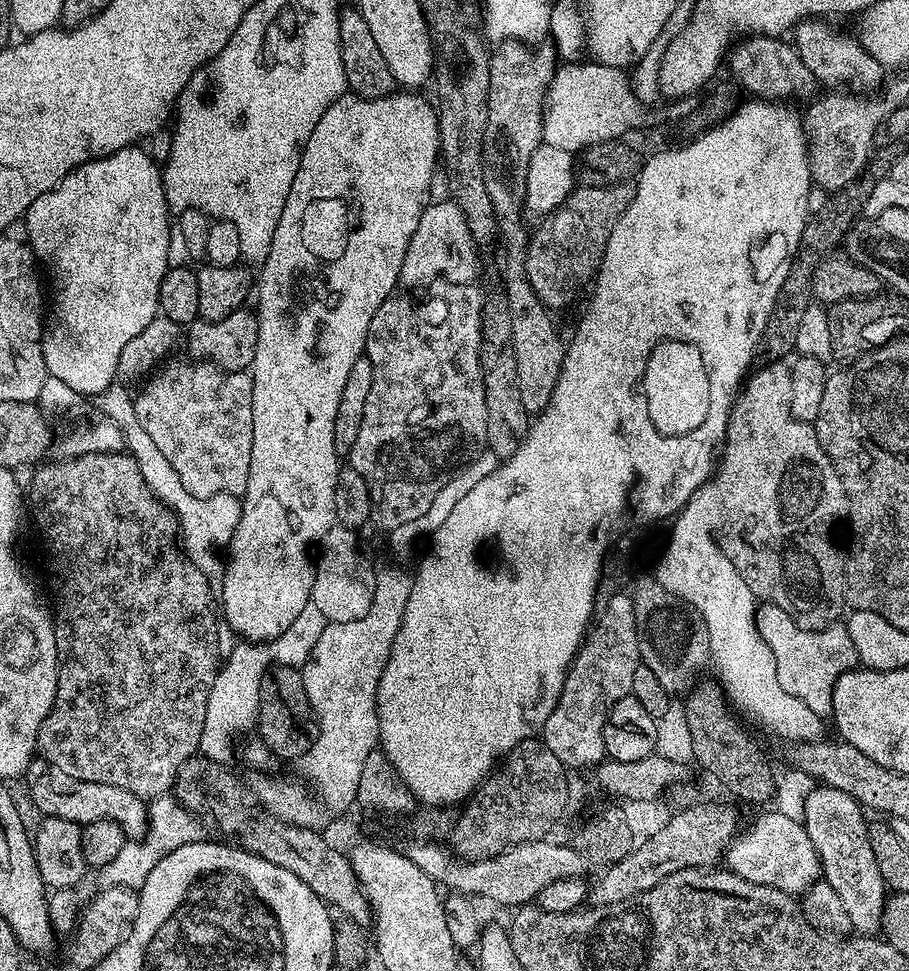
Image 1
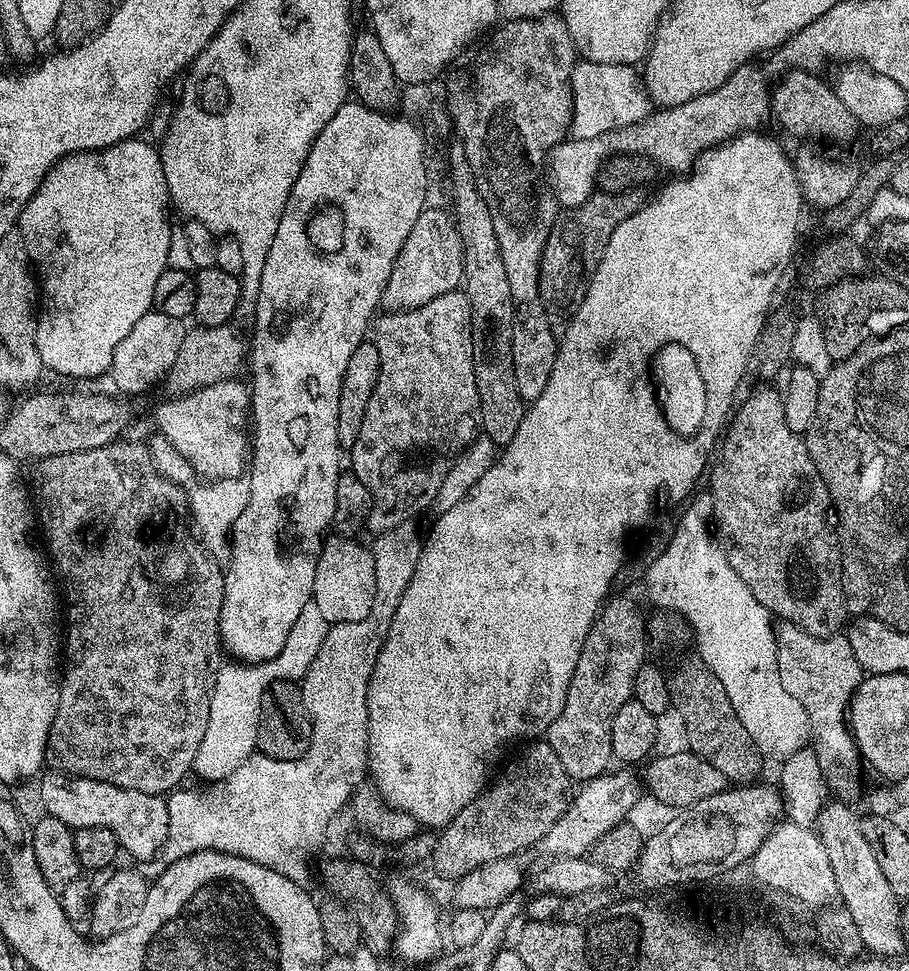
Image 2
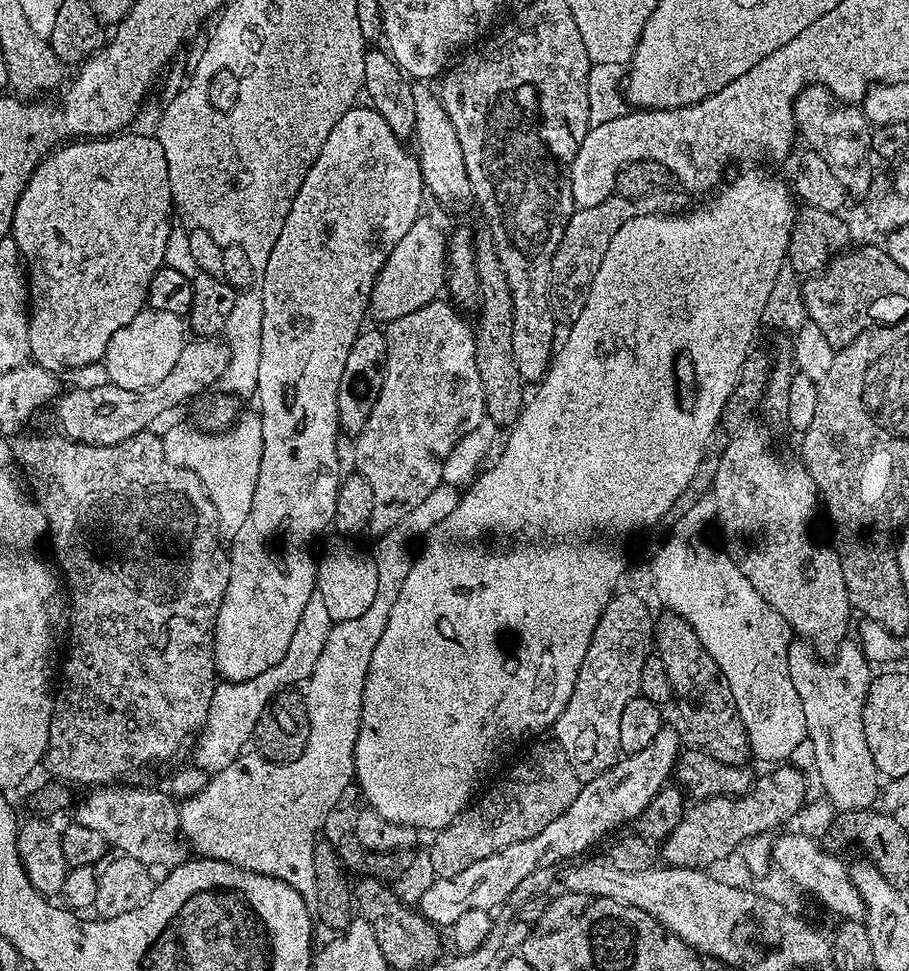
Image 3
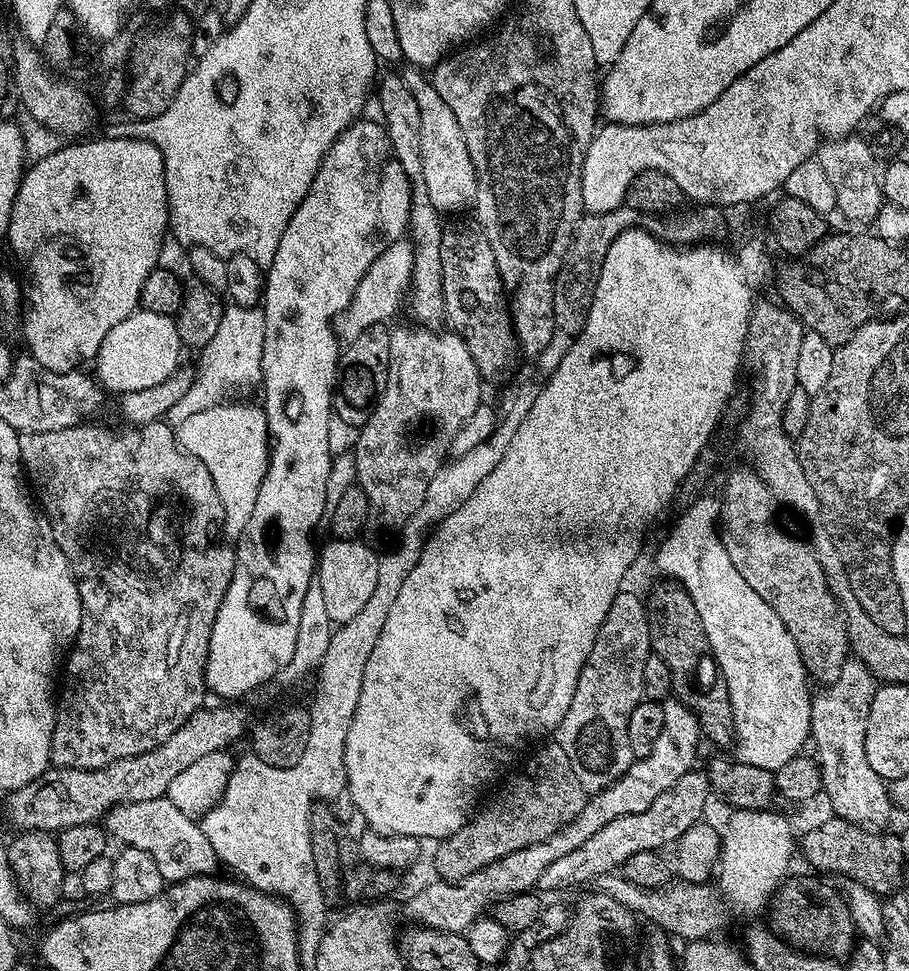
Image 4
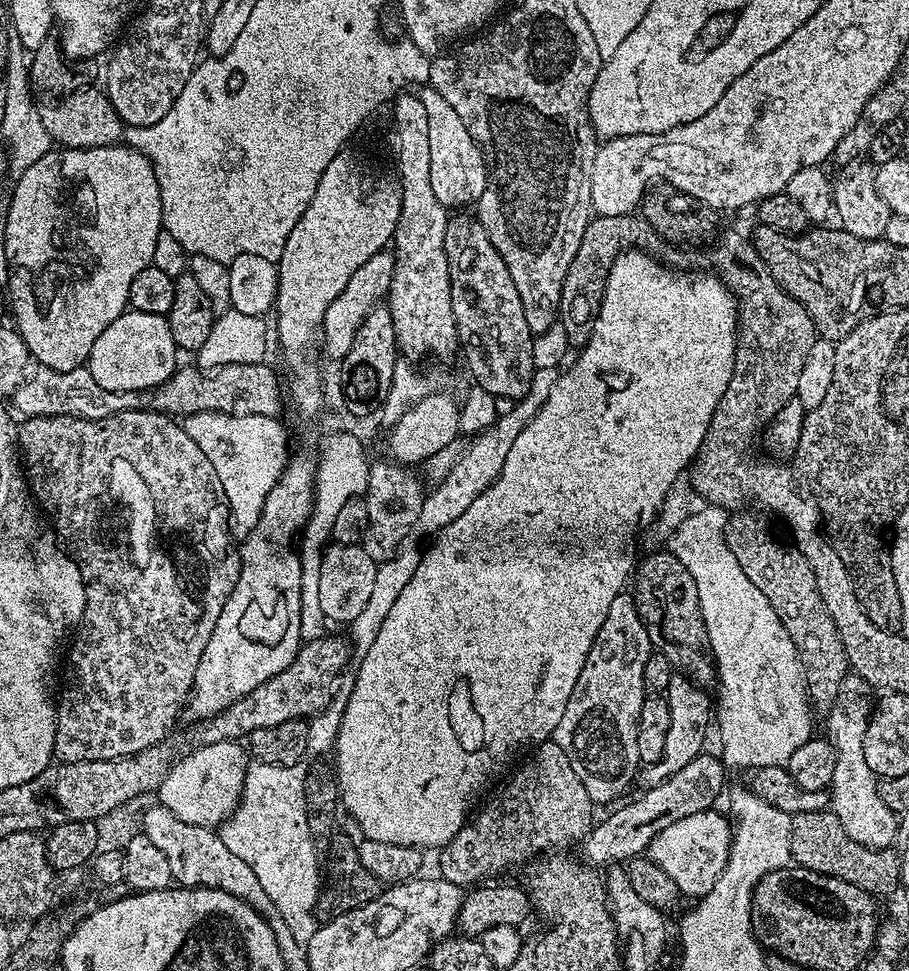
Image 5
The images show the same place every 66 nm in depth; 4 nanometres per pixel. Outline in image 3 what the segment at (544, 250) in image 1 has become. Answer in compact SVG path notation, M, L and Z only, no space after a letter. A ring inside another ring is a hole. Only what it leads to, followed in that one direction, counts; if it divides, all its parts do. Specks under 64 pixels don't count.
M665 188L648 194L643 198L628 199L615 194L608 196L605 202L598 206L577 209L563 232L562 242L551 262L551 278L549 280L549 300L551 302L552 316L557 325L571 325L578 320L584 309L586 296L589 294L590 283L594 280L596 268L606 249L610 246L611 238L618 234L628 221L634 218L648 216L664 216L669 213L668 200L676 200L680 194L673 188Z

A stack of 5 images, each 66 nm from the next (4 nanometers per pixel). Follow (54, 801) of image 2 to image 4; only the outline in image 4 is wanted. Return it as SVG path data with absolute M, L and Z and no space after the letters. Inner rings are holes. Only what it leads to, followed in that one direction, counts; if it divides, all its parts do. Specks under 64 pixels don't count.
M163 796L150 802L119 804L107 812L106 822L107 831L115 839L117 836L121 845L146 850L146 854L158 862L158 874L162 874L165 882L188 880L191 876L211 876L217 871L214 846L210 846L199 823Z

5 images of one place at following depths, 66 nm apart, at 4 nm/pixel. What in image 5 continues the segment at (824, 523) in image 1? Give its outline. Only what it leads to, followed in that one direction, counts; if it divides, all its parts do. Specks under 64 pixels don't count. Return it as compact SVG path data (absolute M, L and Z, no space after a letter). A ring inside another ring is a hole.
M736 514L730 520L726 532L728 548L734 558L744 568L746 578L766 594L770 606L774 606L774 614L786 626L786 634L800 655L800 665L804 667L804 682L808 689L808 699L815 711L827 714L832 708L834 698L838 698L838 690L842 682L850 675L846 650L842 646L842 638L838 634L838 626L834 626L834 618L826 614L826 606L821 600L816 586L816 574L809 561L782 548L764 528L754 528L754 520L748 514Z

